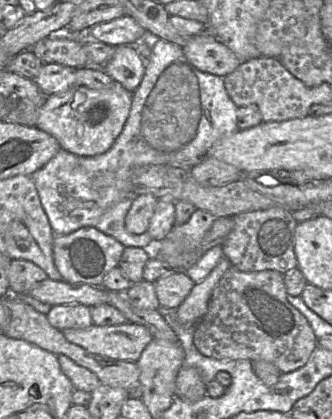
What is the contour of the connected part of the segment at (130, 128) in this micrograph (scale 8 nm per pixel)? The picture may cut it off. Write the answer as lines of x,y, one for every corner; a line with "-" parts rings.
164,39
156,41
146,60
143,78
132,92
129,116
111,148
96,156
81,156
61,148
30,176
54,235
68,235
82,227
95,227
109,208
133,197
132,172
135,168
169,165
189,170
198,164
212,145
238,130
237,109
225,89
223,77
198,70
179,45

